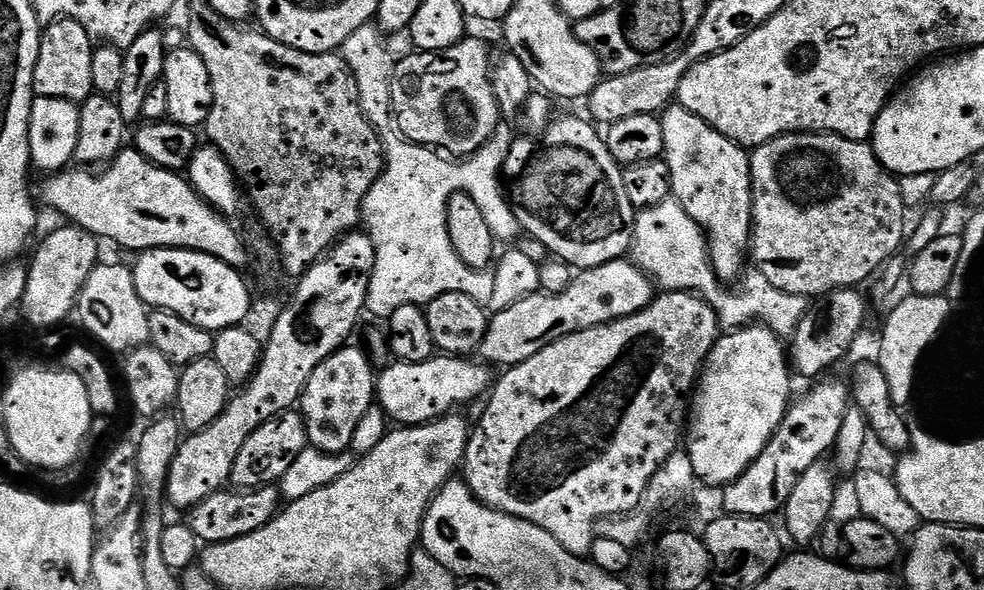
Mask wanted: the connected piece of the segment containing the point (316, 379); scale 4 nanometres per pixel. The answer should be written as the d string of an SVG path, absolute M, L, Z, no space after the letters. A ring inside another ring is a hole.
M341 346L314 374L310 374L310 382L306 382L306 390L300 396L298 411L306 422L306 434L311 447L319 452L334 452L344 454L351 449L354 430L358 430L358 422L362 422L362 414L374 406L376 395L376 381L378 379L377 369L372 369L373 361L369 353L363 347Z

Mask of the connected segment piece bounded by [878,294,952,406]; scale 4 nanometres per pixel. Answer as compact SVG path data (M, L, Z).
M947 295L908 297L893 310L884 324L884 333L880 336L880 357L878 363L889 382L889 394L896 406L903 406L912 396L912 380L916 376L916 367L924 356L924 351L932 344L932 339L944 328L948 315L952 312L952 304Z

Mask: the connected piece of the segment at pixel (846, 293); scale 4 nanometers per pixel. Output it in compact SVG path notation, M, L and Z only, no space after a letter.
M839 288L836 292L829 292L809 307L790 337L791 367L804 376L823 377L827 368L834 367L851 350L852 343L859 338L860 331L864 328L864 319L867 316L868 304L860 290Z

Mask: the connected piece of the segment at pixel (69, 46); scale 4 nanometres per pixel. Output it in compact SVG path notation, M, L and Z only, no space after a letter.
M53 20L43 29L38 50L38 62L34 66L32 90L36 96L62 98L74 105L81 105L86 97L93 95L90 62L94 41L76 20Z

